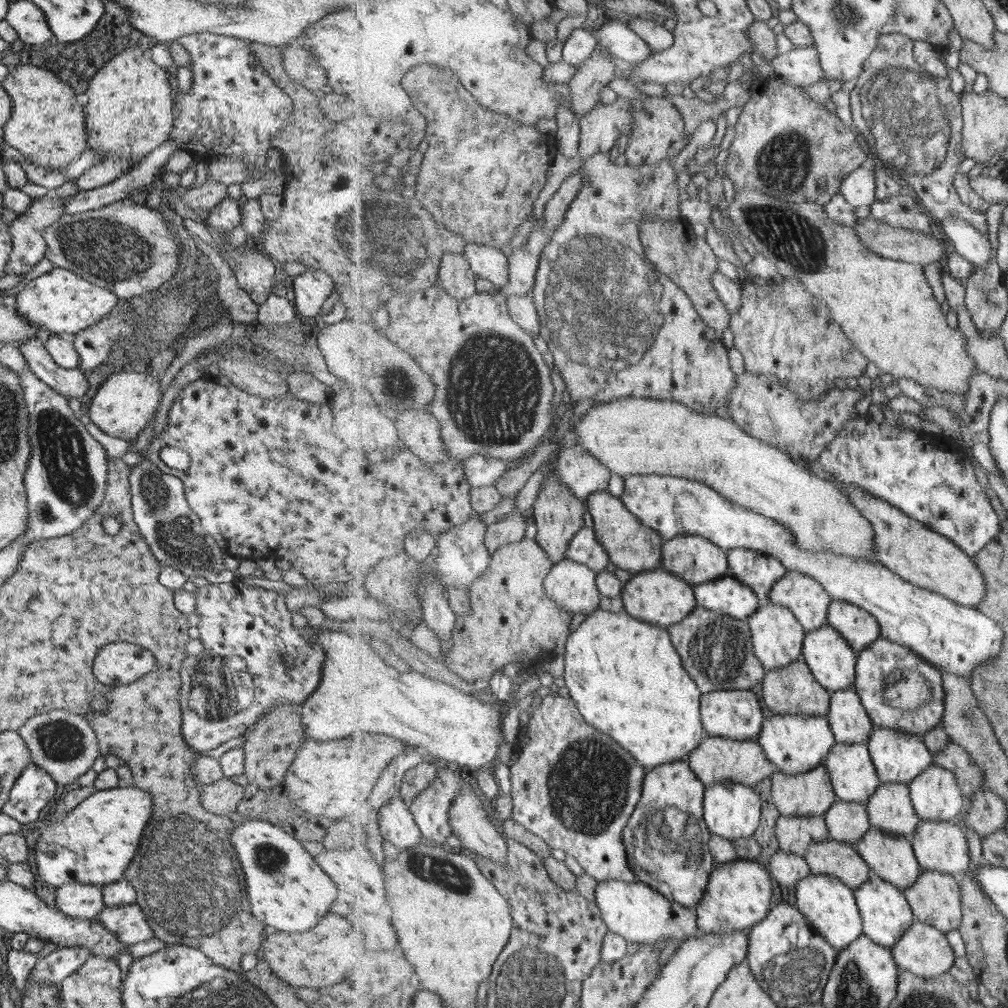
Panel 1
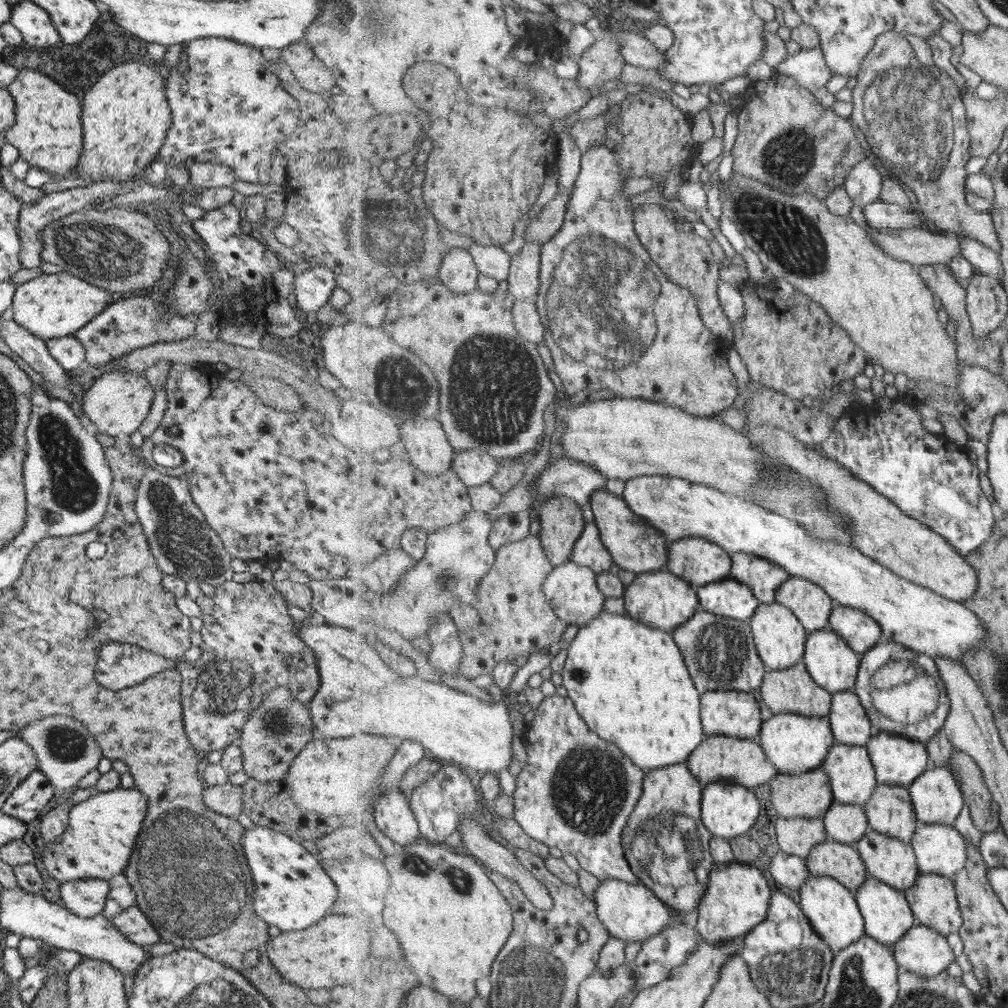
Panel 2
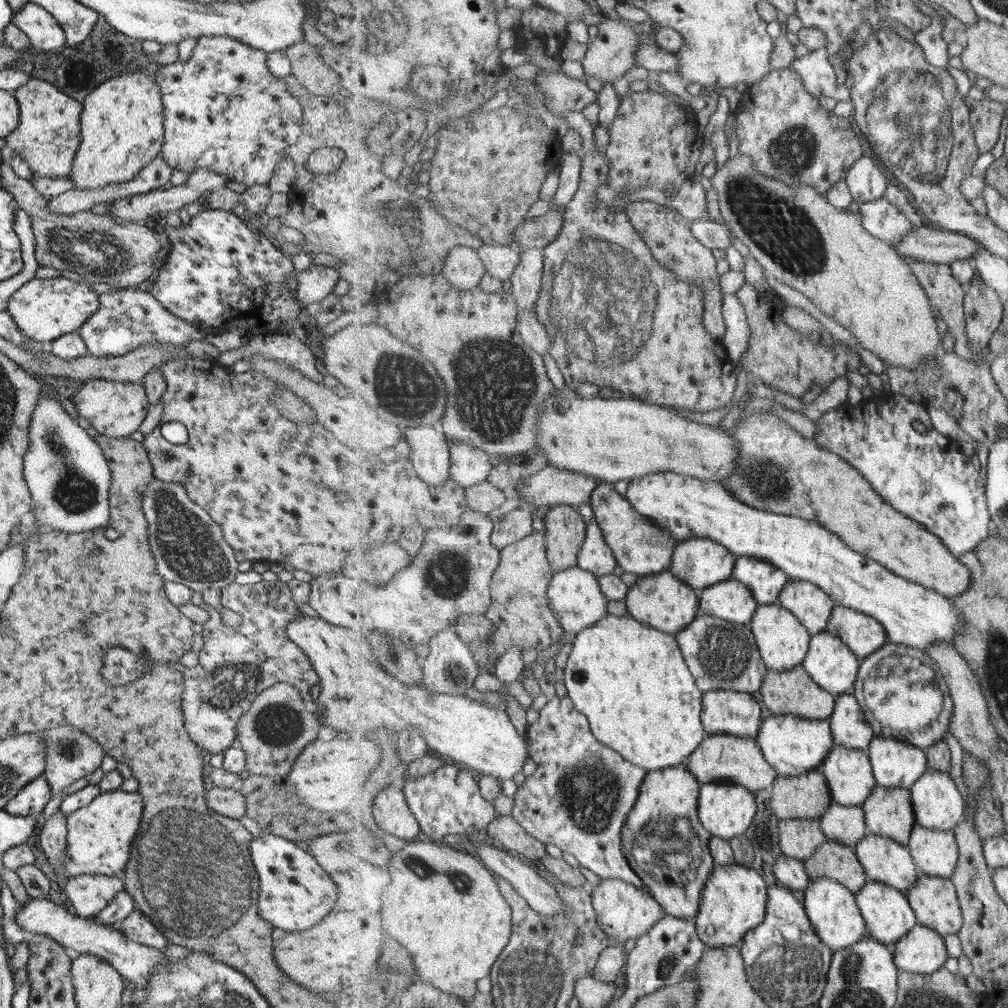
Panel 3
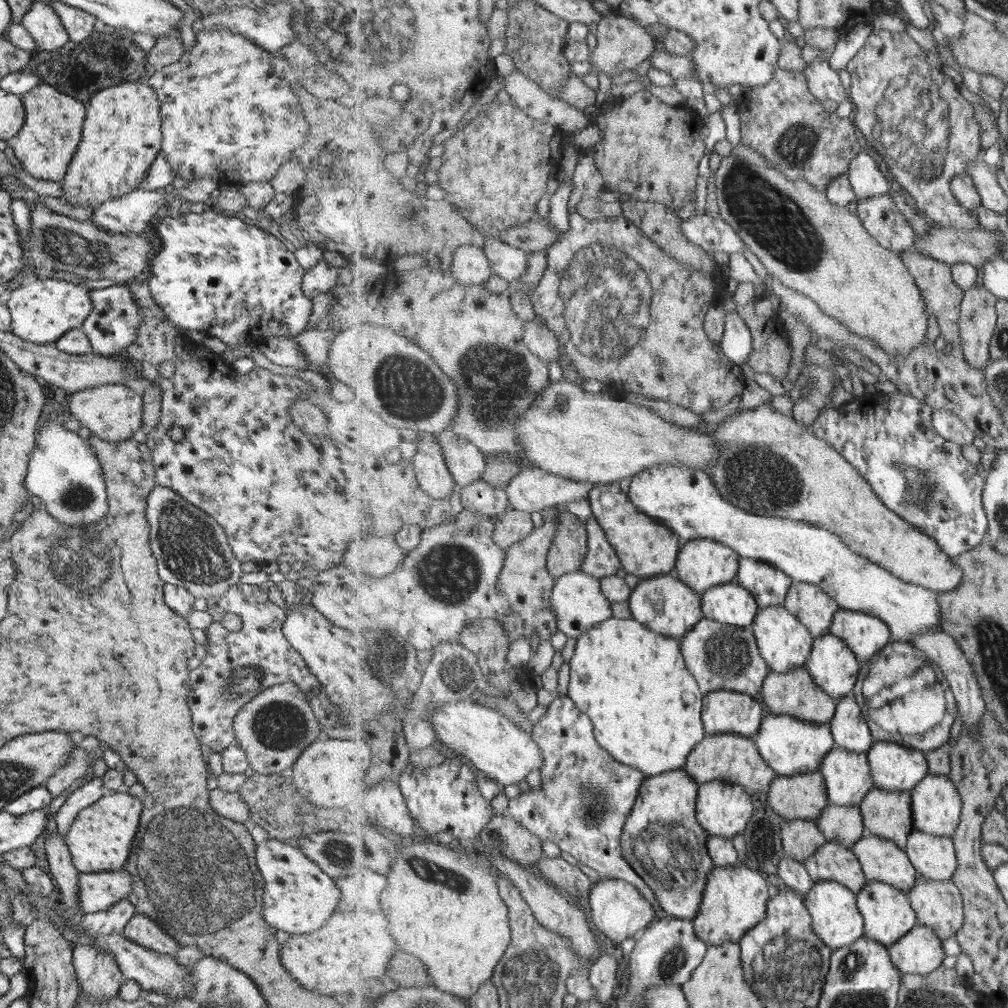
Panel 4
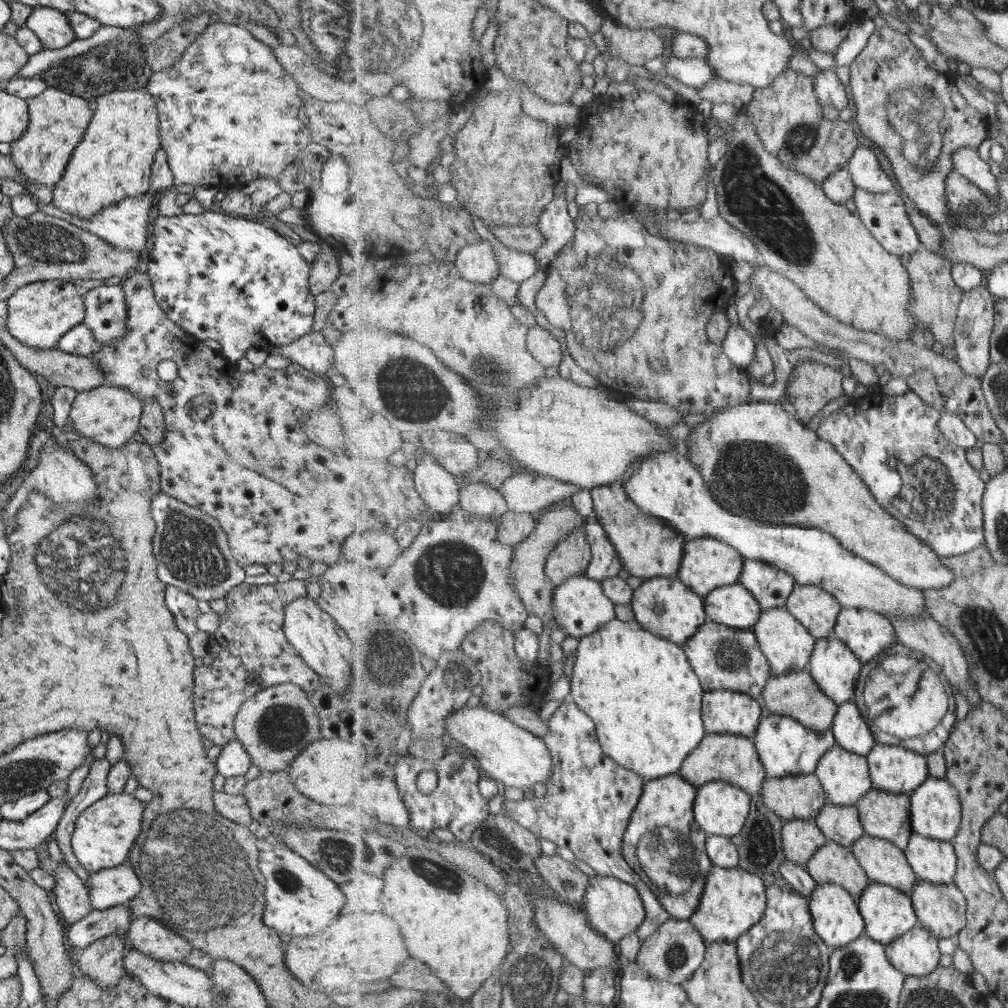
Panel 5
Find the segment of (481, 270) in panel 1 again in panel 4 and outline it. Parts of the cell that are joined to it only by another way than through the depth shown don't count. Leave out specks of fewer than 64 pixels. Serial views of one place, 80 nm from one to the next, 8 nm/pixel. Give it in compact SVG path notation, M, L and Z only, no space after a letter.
M483 235L485 256L491 261L491 273L511 282L522 278L529 268L529 254L500 241L499 237Z

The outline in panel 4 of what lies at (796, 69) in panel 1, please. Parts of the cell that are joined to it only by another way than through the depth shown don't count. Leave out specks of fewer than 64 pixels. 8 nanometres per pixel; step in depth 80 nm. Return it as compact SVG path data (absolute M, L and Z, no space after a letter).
M829 59L809 62L804 73L807 75L811 92L824 100L833 100L836 103L845 100L847 90L843 90L843 84L837 71L833 70Z

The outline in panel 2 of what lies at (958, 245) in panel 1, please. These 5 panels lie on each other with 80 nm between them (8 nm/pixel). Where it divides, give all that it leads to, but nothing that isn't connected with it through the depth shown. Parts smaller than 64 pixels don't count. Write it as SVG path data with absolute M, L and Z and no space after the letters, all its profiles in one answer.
M965 235L958 237L962 240L963 256L973 263L977 271L997 278L997 281L1002 283L1004 266L999 254L975 238Z

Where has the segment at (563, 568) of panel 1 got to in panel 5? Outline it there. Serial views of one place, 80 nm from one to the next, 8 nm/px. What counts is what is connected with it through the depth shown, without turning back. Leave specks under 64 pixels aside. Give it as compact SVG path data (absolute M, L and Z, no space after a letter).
M586 574L572 576L554 592L555 626L565 635L573 638L583 638L598 632L603 625L615 620L615 603L604 593L602 581L589 578Z

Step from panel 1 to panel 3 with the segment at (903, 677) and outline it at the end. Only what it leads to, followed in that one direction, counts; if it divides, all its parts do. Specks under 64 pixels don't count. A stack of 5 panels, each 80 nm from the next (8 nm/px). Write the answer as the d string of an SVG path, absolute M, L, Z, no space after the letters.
M887 642L879 651L862 661L860 674L856 680L853 694L860 702L868 723L872 725L876 737L887 737L895 726L901 726L905 718L937 718L927 728L913 732L913 745L928 749L943 740L950 731L955 713L947 682L943 679L939 666L929 654L919 648L906 646L906 652L899 653L901 646Z

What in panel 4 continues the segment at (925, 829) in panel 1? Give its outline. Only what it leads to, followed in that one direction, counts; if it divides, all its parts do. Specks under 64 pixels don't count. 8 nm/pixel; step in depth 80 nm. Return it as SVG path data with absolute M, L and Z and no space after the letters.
M915 830L905 849L919 875L931 880L952 879L959 867L956 845L951 836L935 836Z

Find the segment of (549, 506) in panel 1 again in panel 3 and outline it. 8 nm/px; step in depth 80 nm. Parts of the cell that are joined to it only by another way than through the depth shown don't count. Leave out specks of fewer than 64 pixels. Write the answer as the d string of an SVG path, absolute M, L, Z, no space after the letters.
M559 504L541 512L548 536L548 557L555 572L578 566L588 527L575 505Z

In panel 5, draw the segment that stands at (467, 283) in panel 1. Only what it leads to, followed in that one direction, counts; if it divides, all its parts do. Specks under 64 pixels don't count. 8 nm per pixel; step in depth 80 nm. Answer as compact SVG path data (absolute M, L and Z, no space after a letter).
M485 242L473 243L473 246L461 247L456 255L456 266L467 280L476 283L493 283L501 274L495 248Z

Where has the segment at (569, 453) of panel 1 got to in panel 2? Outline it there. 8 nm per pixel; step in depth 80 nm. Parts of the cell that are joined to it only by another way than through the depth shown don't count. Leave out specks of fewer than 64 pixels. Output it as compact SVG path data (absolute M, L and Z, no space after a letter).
M562 456L540 475L538 492L545 499L552 498L554 494L572 498L580 505L587 504L595 491L605 488L608 479L596 468Z

